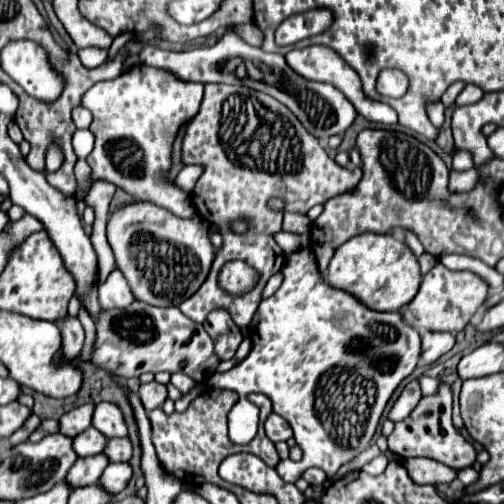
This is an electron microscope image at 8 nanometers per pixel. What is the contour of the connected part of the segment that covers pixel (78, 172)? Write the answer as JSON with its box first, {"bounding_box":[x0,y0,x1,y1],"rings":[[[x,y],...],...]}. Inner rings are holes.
{"bounding_box":[74,160,90,194],"rings":[[[78,160],[74,166],[74,174],[76,180],[80,182],[80,186],[82,186],[82,190],[88,194],[88,186],[90,186],[90,166],[88,166],[88,162],[86,160]]]}

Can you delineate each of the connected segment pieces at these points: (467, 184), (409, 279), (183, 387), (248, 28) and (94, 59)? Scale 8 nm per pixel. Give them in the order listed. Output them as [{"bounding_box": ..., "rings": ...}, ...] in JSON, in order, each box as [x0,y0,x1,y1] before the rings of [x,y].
[{"bounding_box":[448,168,478,192],"rings":[[[470,168],[466,172],[452,172],[450,174],[450,182],[448,182],[448,190],[450,192],[470,192],[476,184],[478,184],[478,170]]]},{"bounding_box":[326,232,422,312],"rings":[[[364,232],[344,242],[332,256],[326,278],[334,288],[342,288],[362,300],[368,308],[380,312],[394,312],[406,306],[418,292],[422,272],[412,250],[396,240],[392,234]]]},{"bounding_box":[170,374,198,394],"rings":[[[172,374],[172,380],[170,380],[182,394],[188,394],[192,388],[196,388],[198,384],[192,380],[192,378],[188,378],[186,374]]]},{"bounding_box":[234,24,262,46],"rings":[[[238,24],[234,26],[234,30],[236,30],[240,37],[246,42],[250,42],[253,46],[260,46],[262,34],[260,34],[260,30],[256,30],[254,24]]]},{"bounding_box":[78,48,108,68],"rings":[[[82,48],[82,50],[78,50],[78,56],[84,66],[96,68],[108,58],[108,50],[106,48]]]}]

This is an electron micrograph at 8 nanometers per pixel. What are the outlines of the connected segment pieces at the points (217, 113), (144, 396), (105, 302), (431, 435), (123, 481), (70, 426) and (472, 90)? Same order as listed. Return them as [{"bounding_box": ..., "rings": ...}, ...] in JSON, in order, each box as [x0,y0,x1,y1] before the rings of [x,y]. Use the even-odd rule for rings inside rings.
[{"bounding_box":[180,84,362,328],"rings":[[[206,84],[204,86],[204,100],[200,106],[200,112],[188,120],[186,134],[182,140],[182,162],[184,164],[198,164],[204,168],[202,176],[196,182],[196,188],[192,192],[192,204],[206,222],[218,226],[219,233],[223,238],[223,245],[216,250],[216,258],[212,262],[210,274],[204,280],[204,284],[198,288],[196,294],[192,294],[188,300],[180,304],[180,310],[192,318],[194,322],[204,322],[204,318],[214,310],[226,310],[238,328],[246,328],[252,316],[256,314],[256,308],[262,300],[262,290],[272,274],[280,272],[284,264],[284,252],[274,242],[274,234],[282,232],[282,218],[286,212],[298,212],[306,214],[312,206],[324,204],[330,198],[338,194],[346,194],[356,188],[356,184],[362,178],[360,168],[342,168],[338,166],[326,150],[320,146],[312,134],[308,134],[298,118],[280,104],[280,112],[276,112],[282,118],[288,118],[292,124],[292,138],[296,138],[296,144],[290,144],[286,150],[280,150],[280,156],[286,154],[282,160],[280,156],[276,160],[266,162],[266,166],[248,166],[242,162],[242,158],[236,158],[236,134],[234,132],[222,132],[222,110],[236,108],[236,94],[250,92],[258,102],[266,102],[266,110],[276,112],[276,106],[272,104],[272,98],[264,96],[262,92],[254,92],[240,86],[228,86],[228,84]],[[272,198],[284,200],[282,210],[270,210],[268,202]],[[236,220],[248,220],[249,230],[244,234],[237,234],[232,231],[232,224]],[[228,260],[244,260],[248,266],[256,268],[260,272],[260,282],[252,294],[246,294],[244,298],[232,298],[226,296],[218,286],[218,270]]]},{"bounding_box":[138,382,168,410],"rings":[[[150,382],[150,384],[142,384],[140,386],[138,396],[140,396],[140,400],[142,400],[146,410],[154,410],[154,408],[160,408],[164,404],[164,400],[168,398],[168,392],[166,392],[164,384]]]},{"bounding_box":[98,268,132,308],"rings":[[[114,268],[108,278],[98,286],[98,302],[102,308],[116,308],[116,306],[128,306],[132,302],[130,286],[124,278],[124,274]]]},{"bounding_box":[388,386,476,470],"rings":[[[440,386],[440,394],[428,398],[424,396],[414,412],[404,418],[402,422],[396,422],[394,432],[388,436],[388,450],[396,452],[402,458],[408,456],[426,456],[432,460],[438,460],[454,470],[472,466],[476,460],[476,448],[474,442],[464,438],[454,426],[452,426],[453,396],[450,386]]]},{"bounding_box":[100,462,132,494],"rings":[[[110,462],[100,478],[100,484],[108,488],[112,494],[118,494],[122,488],[126,488],[130,478],[132,478],[132,466],[128,462]]]},{"bounding_box":[60,404,94,438],"rings":[[[82,404],[82,406],[66,412],[60,418],[60,432],[68,434],[70,438],[78,436],[80,432],[84,432],[92,426],[92,414],[94,414],[94,404]]]},{"bounding_box":[455,84,484,106],"rings":[[[466,84],[466,86],[462,88],[462,92],[458,94],[455,105],[463,106],[469,104],[470,102],[478,102],[478,100],[482,98],[482,94],[484,94],[484,92],[482,92],[478,86],[474,86],[474,84]]]}]

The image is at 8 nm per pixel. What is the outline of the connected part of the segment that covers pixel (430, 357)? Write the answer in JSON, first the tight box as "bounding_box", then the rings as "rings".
{"bounding_box":[420,330,456,366],"rings":[[[422,330],[420,336],[422,336],[420,360],[426,366],[430,366],[442,354],[446,354],[454,346],[454,342],[456,342],[454,334],[448,334],[448,332],[428,332],[428,330]]]}

